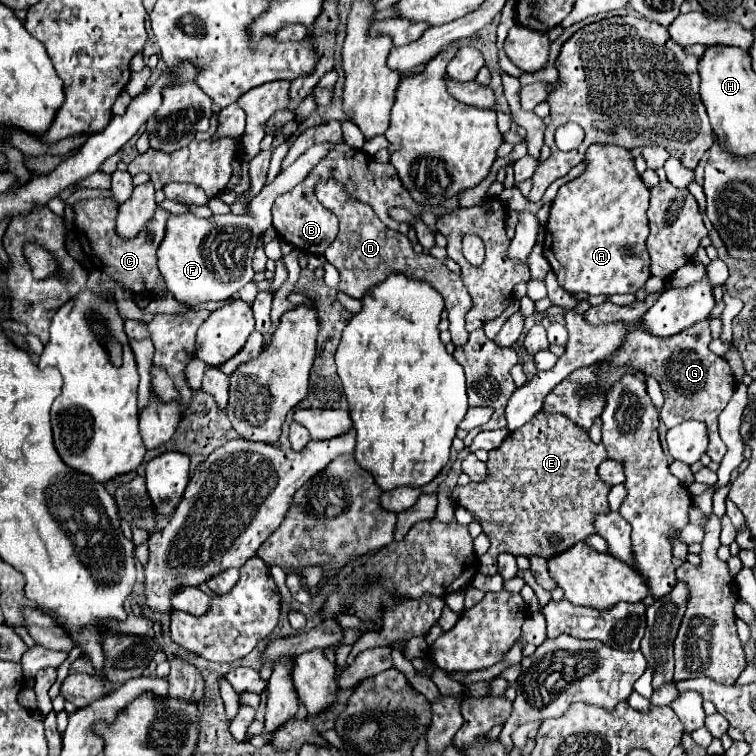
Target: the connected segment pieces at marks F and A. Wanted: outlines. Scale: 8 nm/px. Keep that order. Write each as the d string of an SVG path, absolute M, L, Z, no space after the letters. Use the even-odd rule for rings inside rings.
M313 144L303 156L299 156L289 168L281 170L273 182L265 184L263 190L249 202L247 214L235 216L211 216L211 218L197 218L191 212L185 214L171 214L165 228L165 238L157 250L159 256L159 272L167 282L167 290L173 292L175 300L187 306L199 306L205 302L225 300L235 296L251 278L253 278L253 252L257 248L255 236L265 232L271 226L271 204L279 194L289 192L305 176L329 154L331 144Z
M591 146L587 150L587 170L563 184L551 204L551 216L547 222L547 234L543 242L543 254L549 260L559 284L569 292L587 292L593 296L599 294L635 294L651 276L649 264L651 258L645 248L649 236L647 226L647 208L649 208L649 188L639 178L633 156L625 148L615 146Z

